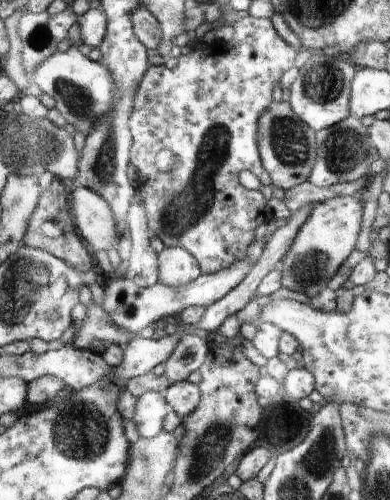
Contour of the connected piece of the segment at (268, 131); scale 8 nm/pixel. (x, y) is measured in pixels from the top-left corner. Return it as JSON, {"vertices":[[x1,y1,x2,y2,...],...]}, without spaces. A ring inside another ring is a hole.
{"vertices":[[280,99,272,102,267,112,260,118,259,128,259,154,263,156,264,166,268,166,268,174,272,174,272,186,287,191,306,182,316,162,315,131,310,130,311,127,296,116,288,101]]}

